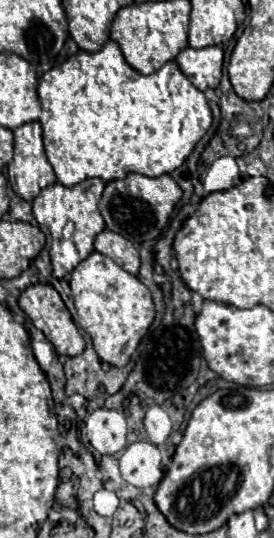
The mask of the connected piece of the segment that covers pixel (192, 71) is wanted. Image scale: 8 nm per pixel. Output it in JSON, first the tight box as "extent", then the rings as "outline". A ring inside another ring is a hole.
{"extent":[176,47,222,91],"outline":[[[186,47],[178,53],[176,63],[188,79],[192,79],[192,85],[200,91],[204,89],[216,89],[220,85],[222,77],[222,49],[220,47],[204,47],[204,49],[192,49]]]}

